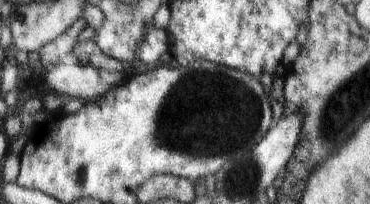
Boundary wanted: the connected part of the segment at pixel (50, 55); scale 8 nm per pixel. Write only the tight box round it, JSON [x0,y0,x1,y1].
[39,16,86,68]

